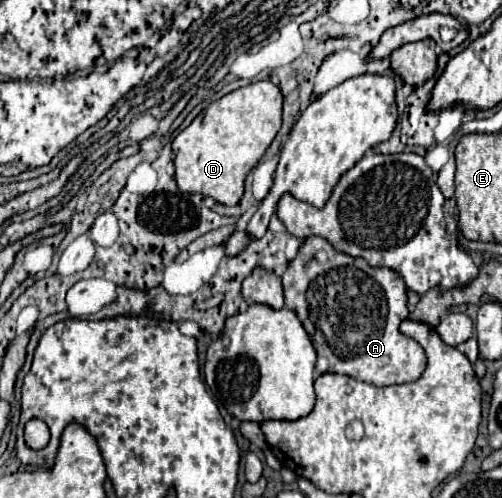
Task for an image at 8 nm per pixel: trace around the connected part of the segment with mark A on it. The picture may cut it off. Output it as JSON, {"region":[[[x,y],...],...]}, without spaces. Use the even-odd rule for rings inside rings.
{"region":[[[312,235],[288,265],[282,283],[286,307],[298,315],[316,349],[318,373],[340,373],[376,387],[412,383],[424,373],[424,349],[398,331],[408,307],[404,281],[392,269],[370,267],[364,259],[352,259]],[[318,251],[328,255],[324,263],[316,261]]]}

